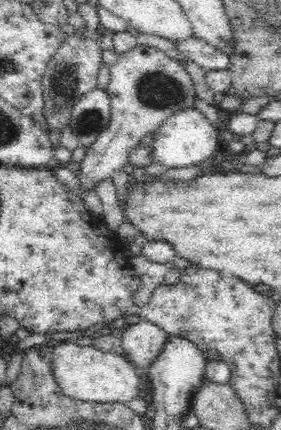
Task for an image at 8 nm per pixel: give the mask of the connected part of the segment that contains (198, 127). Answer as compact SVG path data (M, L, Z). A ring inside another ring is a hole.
M188 107L188 109L180 109L172 113L152 134L154 138L151 145L153 157L156 162L166 165L167 169L199 165L222 150L220 133L217 128L196 107Z

